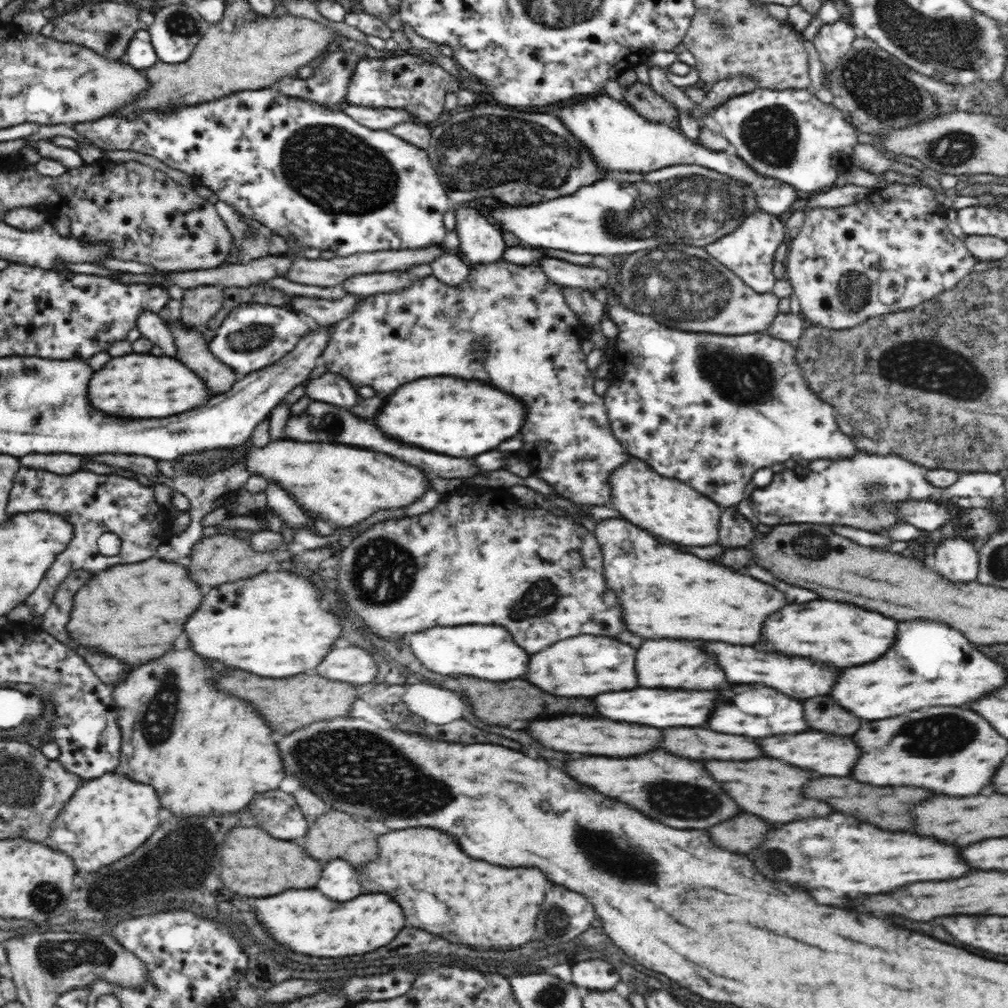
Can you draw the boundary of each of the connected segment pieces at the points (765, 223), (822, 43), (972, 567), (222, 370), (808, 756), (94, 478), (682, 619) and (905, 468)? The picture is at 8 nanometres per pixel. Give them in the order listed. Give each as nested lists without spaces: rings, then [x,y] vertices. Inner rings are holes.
[[[758,210],[754,213],[750,213],[748,217],[744,217],[742,220],[738,220],[738,224],[734,224],[736,228],[728,228],[726,224],[726,236],[718,236],[718,240],[714,240],[712,244],[706,244],[706,252],[716,261],[720,262],[725,268],[730,269],[748,288],[751,288],[754,292],[758,293],[772,293],[774,290],[774,284],[777,281],[774,276],[773,267],[776,260],[774,260],[774,254],[776,248],[780,244],[784,244],[788,241],[784,223],[779,216],[772,215],[766,211]]]
[[[840,19],[832,24],[822,24],[812,40],[822,61],[823,79],[827,72],[835,68],[838,59],[841,59],[850,50],[853,40],[860,35],[853,23],[848,19]]]
[[[962,536],[946,537],[933,552],[931,567],[952,583],[970,583],[978,578],[978,548]]]
[[[180,319],[165,323],[172,332],[177,358],[200,374],[212,392],[226,392],[236,382],[235,372],[210,351],[202,329],[188,327]]]
[[[804,732],[796,736],[770,736],[762,740],[768,756],[790,762],[794,766],[816,770],[824,776],[850,776],[854,772],[854,764],[858,764],[858,744],[850,740],[850,736],[826,734],[826,732]]]
[[[22,468],[14,478],[14,488],[10,494],[8,516],[20,512],[48,511],[70,521],[74,526],[74,536],[62,552],[55,557],[54,564],[46,572],[40,588],[28,598],[26,606],[35,618],[44,616],[52,604],[52,596],[60,582],[68,578],[72,571],[108,570],[118,564],[134,564],[156,557],[158,546],[172,537],[172,518],[154,500],[150,487],[143,486],[136,478],[118,474],[97,474],[82,470],[76,474],[52,474],[45,470]],[[104,532],[114,532],[121,540],[121,549],[115,556],[103,556],[98,551],[96,541]]]
[[[622,518],[602,519],[594,531],[604,552],[604,577],[610,586],[622,588],[624,620],[630,632],[644,638],[694,638],[760,646],[758,636],[762,636],[766,616],[774,616],[778,608],[788,604],[776,586],[700,560],[674,544],[662,544],[648,530]]]
[[[858,451],[849,458],[814,459],[805,463],[807,472],[803,475],[796,468],[786,469],[774,474],[769,485],[752,491],[749,505],[765,529],[782,524],[822,524],[883,534],[902,524],[902,517],[894,509],[906,500],[953,505],[958,498],[993,499],[1005,494],[1003,479],[997,473],[960,472],[958,482],[942,488],[928,482],[926,470],[920,465],[881,451]]]

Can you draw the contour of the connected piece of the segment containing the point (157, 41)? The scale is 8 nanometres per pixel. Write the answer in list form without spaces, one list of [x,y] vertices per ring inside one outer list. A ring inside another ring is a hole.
[[[186,3],[171,4],[155,13],[149,35],[157,59],[164,64],[182,64],[206,36],[210,23]]]

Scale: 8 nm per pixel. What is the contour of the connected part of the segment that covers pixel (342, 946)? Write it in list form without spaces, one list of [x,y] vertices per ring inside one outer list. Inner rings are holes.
[[[286,890],[282,894],[276,894],[270,898],[260,898],[256,906],[258,906],[260,918],[264,920],[266,928],[272,932],[272,936],[276,936],[276,940],[286,944],[294,952],[300,952],[306,956],[320,956],[320,958],[356,956],[356,954],[372,952],[380,946],[390,944],[406,926],[402,908],[398,908],[398,904],[388,894],[362,894],[362,896],[356,896],[354,900],[348,900],[342,904],[342,902],[326,898],[320,890]]]

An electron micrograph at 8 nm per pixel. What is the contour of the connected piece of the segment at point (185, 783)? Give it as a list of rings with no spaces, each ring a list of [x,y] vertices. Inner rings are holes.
[[[186,644],[184,648],[178,648],[178,650],[170,648],[164,656],[160,656],[156,660],[150,660],[148,664],[136,666],[134,670],[130,670],[125,675],[126,678],[121,683],[112,686],[114,704],[118,708],[118,726],[122,730],[122,760],[120,760],[118,772],[126,774],[128,778],[132,778],[136,782],[152,784],[158,790],[160,802],[166,808],[170,808],[174,814],[188,814],[188,816],[192,816],[192,814],[206,816],[206,814],[224,814],[224,812],[232,814],[232,812],[238,812],[240,808],[244,808],[256,792],[276,790],[280,786],[280,782],[286,778],[284,768],[282,768],[282,756],[278,756],[278,744],[270,738],[272,728],[266,724],[266,720],[262,720],[262,716],[258,716],[258,712],[254,712],[254,708],[250,708],[250,704],[246,704],[246,700],[238,700],[238,698],[230,696],[230,692],[222,692],[222,688],[218,688],[218,684],[214,684],[214,680],[218,680],[218,676],[222,676],[222,672],[224,670],[218,668],[212,660],[202,660],[202,656],[196,656],[194,648],[190,648],[190,644]],[[164,732],[166,732],[166,748],[156,748],[156,746],[162,744]],[[150,752],[190,752],[190,754],[150,754]]]

